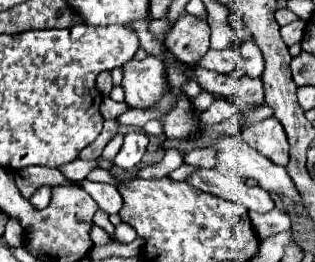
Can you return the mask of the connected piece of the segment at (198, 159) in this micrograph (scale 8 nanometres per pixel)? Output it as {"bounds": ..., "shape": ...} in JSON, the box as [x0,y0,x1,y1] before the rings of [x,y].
{"bounds":[184,148,216,168],"shape":[[[208,148],[190,150],[190,152],[184,156],[184,160],[186,160],[186,164],[200,166],[200,168],[214,168],[214,166],[216,166],[214,154],[212,154],[212,150],[208,150]]]}

